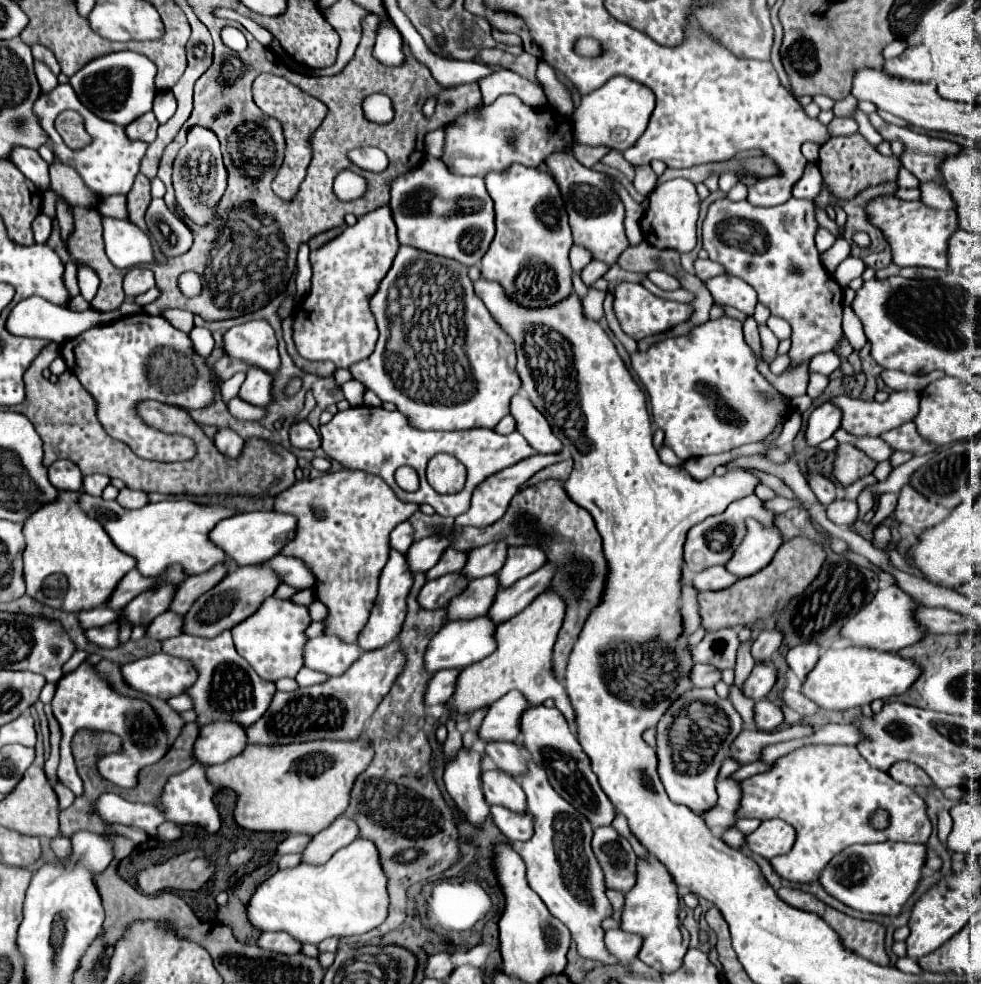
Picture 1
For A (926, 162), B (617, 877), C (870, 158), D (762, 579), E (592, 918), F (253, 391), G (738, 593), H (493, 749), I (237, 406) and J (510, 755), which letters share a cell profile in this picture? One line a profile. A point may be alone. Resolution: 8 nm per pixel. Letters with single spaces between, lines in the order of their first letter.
A
B
C
D G
E
F
H J
I

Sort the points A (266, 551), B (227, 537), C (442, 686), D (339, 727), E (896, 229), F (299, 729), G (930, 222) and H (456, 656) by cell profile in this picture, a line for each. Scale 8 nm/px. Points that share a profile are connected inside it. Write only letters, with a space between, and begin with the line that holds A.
A B
C
D F
E G
H

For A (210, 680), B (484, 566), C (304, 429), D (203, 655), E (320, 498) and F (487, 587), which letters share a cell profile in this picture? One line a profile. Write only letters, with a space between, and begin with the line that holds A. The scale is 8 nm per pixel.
A D
B
C
E
F

